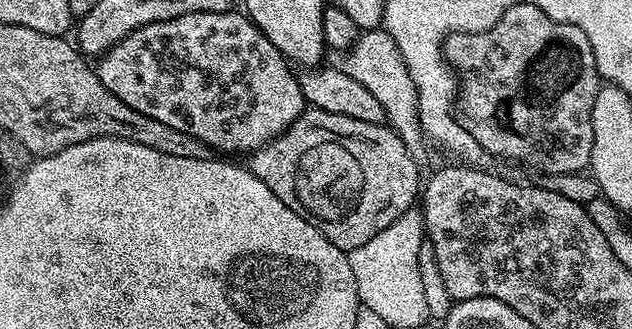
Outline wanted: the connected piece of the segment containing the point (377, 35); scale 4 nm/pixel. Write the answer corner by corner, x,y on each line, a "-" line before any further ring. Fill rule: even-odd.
382,28
364,30
360,33
355,45
342,51
337,65
345,72
345,76
353,76
357,84
361,84
385,108
386,125
398,134
410,154
422,155
425,135
419,128
419,101
417,88
413,84
413,76
409,76
409,68
405,68
405,60
401,60
401,52
397,44
393,44
393,36

